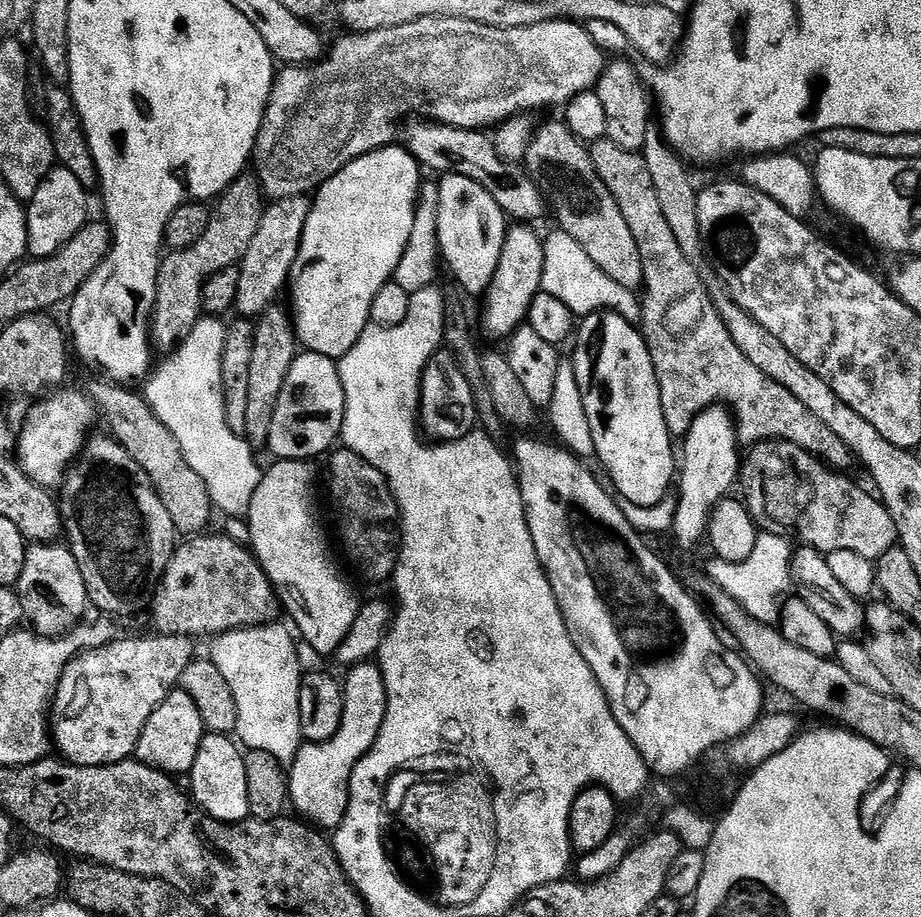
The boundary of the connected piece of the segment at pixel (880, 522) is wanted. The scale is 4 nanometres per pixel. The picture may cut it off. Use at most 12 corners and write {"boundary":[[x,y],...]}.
{"boundary":[[789,440],[751,445],[757,529],[878,562],[883,500]]}

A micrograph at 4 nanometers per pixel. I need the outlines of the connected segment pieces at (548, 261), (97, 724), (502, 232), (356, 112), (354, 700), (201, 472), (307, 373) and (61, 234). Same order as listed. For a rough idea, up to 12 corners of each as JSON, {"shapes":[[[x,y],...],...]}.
{"shapes":[[[562,230],[544,240],[542,290],[573,316],[617,312],[642,300],[618,286]],[[113,639],[66,666],[50,740],[78,766],[135,753],[194,659]],[[470,178],[439,181],[443,261],[470,295],[492,285],[510,227]],[[583,23],[344,34],[281,67],[251,159],[315,193],[417,116],[488,130],[593,91]],[[379,663],[342,680],[338,734],[301,743],[287,769],[295,815],[346,818],[354,766],[388,709]],[[202,318],[142,395],[223,535],[251,545],[262,468],[224,420],[230,328]],[[301,351],[267,451],[315,461],[341,439],[337,361]],[[56,166],[27,205],[28,252],[53,256],[88,222],[88,192]]]}

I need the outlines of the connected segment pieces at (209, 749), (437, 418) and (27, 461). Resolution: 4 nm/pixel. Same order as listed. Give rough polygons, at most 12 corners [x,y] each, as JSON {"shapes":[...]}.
{"shapes":[[[205,734],[190,796],[223,824],[249,819],[244,757]],[[447,351],[420,385],[419,423],[433,441],[477,427],[473,387]],[[53,391],[18,428],[19,468],[63,481],[98,418],[87,391]]]}

